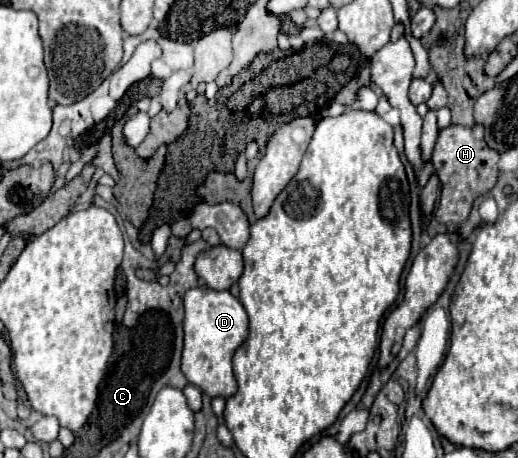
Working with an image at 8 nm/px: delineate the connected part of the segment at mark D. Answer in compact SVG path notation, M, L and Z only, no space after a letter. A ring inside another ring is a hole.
M194 286L184 294L184 352L182 372L190 384L198 386L208 396L228 398L236 392L232 372L232 356L248 338L248 314L244 306L228 290L212 290Z

